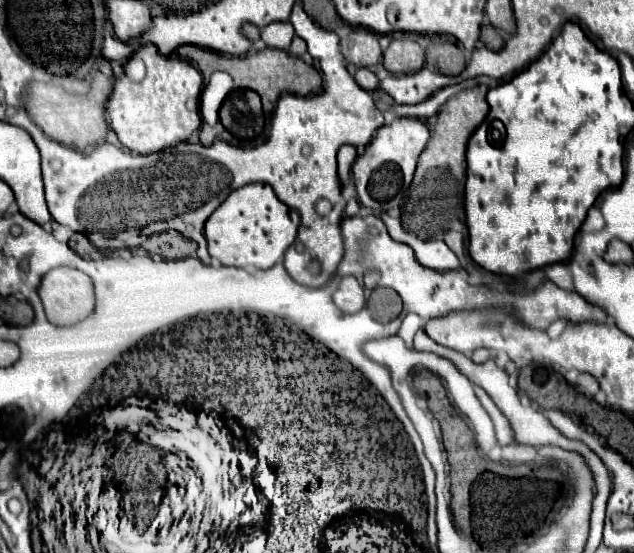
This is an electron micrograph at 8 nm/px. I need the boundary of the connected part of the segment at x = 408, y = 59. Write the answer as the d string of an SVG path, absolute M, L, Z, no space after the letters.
M392 39L382 63L390 73L416 73L424 67L424 49L412 39Z

